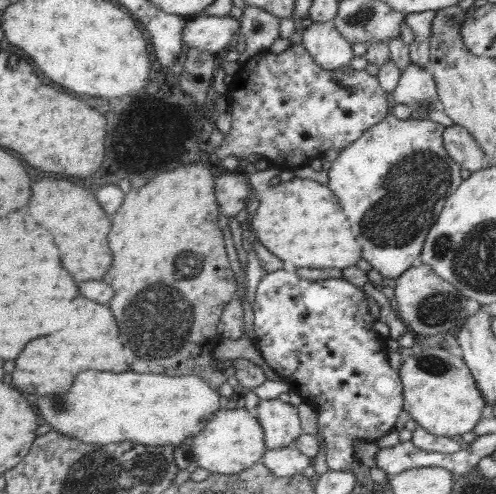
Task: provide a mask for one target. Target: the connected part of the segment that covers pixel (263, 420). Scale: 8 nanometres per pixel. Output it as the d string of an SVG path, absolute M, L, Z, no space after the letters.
M261 399L253 413L262 425L268 449L291 446L303 434L297 407L290 403L280 399Z

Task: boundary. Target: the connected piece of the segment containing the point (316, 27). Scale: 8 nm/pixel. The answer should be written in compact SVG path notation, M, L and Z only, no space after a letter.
M332 20L307 21L300 32L301 43L316 64L328 71L349 66L354 54L352 45L338 32Z

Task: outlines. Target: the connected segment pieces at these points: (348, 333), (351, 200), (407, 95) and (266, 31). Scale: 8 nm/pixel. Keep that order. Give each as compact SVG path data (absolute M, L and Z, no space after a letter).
M287 266L282 270L264 273L258 288L256 288L256 300L253 306L253 325L255 346L260 350L262 358L266 364L278 373L284 383L289 383L292 389L301 396L304 402L311 405L318 415L318 433L324 438L326 443L326 462L330 470L350 471L359 466L357 458L354 456L354 441L375 441L386 434L394 431L398 416L403 410L404 397L402 396L402 381L399 372L395 372L388 363L388 349L385 345L386 336L382 336L373 328L374 319L368 310L368 296L361 288L346 281L343 277L334 277L326 280L310 281L300 278L293 268Z
M389 112L378 124L374 124L372 128L365 130L362 136L358 138L353 144L346 146L344 150L340 151L336 161L331 164L331 168L328 172L328 189L338 198L338 204L342 204L342 211L344 215L350 221L350 227L352 228L352 234L356 236L358 244L362 251L361 258L367 260L374 270L378 270L382 276L386 278L397 279L403 272L406 272L409 268L414 268L421 265L423 262L419 259L421 250L426 240L427 234L430 232L430 228L436 224L438 216L440 216L446 199L456 192L458 186L463 182L461 176L462 168L450 158L446 153L443 146L443 132L445 126L434 121L417 120L417 119L398 119L396 116Z
M410 63L404 72L401 72L396 88L390 93L392 104L406 104L414 111L421 108L421 104L438 104L437 86L432 73L426 66Z
M246 5L243 9L240 37L244 40L244 46L238 64L243 65L247 59L260 51L266 51L279 37L280 19L257 6Z

